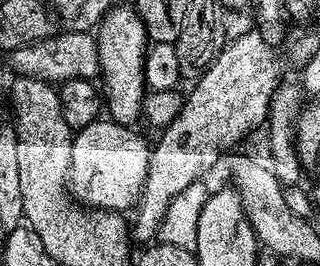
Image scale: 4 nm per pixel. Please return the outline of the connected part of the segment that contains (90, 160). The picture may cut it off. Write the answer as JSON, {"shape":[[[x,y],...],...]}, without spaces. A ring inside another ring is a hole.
{"shape":[[[101,119],[92,124],[88,124],[85,128],[80,129],[74,136],[71,147],[71,167],[68,170],[68,185],[70,186],[70,193],[73,198],[77,197],[81,201],[79,204],[84,207],[91,207],[92,209],[106,209],[112,212],[127,212],[131,210],[140,196],[141,189],[144,186],[146,175],[148,174],[149,155],[151,148],[149,142],[145,142],[143,137],[138,135],[131,126],[123,122],[113,121],[111,119]]]}

